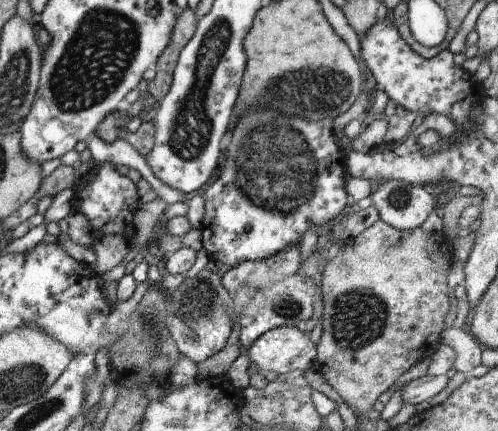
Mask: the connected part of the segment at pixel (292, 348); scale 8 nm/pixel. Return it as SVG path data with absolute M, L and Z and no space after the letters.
M277 326L261 334L241 352L249 363L255 364L259 373L271 372L281 376L295 369L305 371L316 358L316 345L311 334L297 326Z

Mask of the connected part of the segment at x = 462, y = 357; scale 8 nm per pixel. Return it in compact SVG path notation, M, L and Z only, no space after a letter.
M445 323L444 329L439 334L439 342L451 347L455 352L455 358L451 368L464 375L472 374L473 368L480 364L480 352L482 347L474 340L470 333L465 333L460 327Z

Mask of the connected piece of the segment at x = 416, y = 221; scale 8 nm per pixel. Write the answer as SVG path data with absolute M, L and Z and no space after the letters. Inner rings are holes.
M403 179L375 183L370 197L378 218L399 230L421 226L437 203L428 187Z

